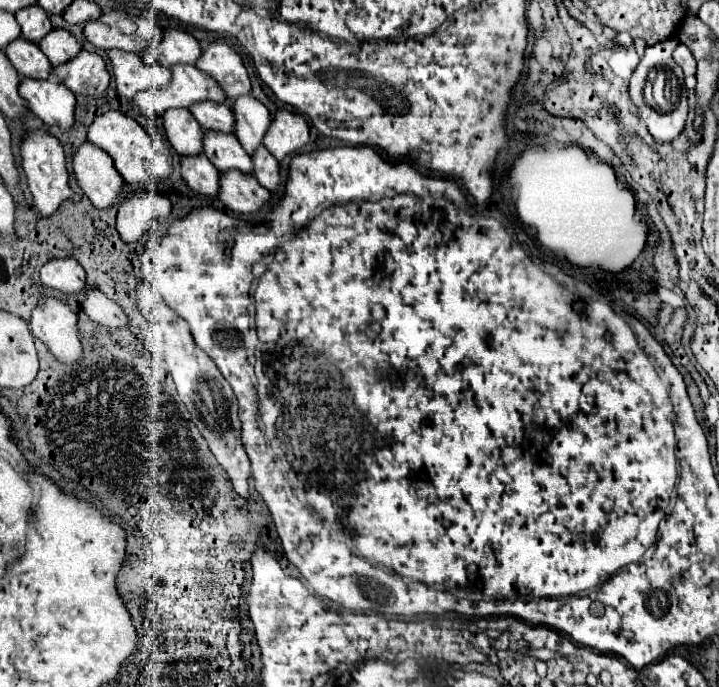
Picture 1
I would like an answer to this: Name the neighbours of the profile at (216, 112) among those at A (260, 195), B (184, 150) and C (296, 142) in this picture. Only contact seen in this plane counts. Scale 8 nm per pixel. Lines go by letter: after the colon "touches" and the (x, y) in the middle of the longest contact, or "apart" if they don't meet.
A: apart
B: touches (197, 120)
C: apart

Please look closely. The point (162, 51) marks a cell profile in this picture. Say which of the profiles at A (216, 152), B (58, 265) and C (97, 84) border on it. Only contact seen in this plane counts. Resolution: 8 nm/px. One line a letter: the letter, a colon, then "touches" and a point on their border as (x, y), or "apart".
A: apart
B: apart
C: apart

